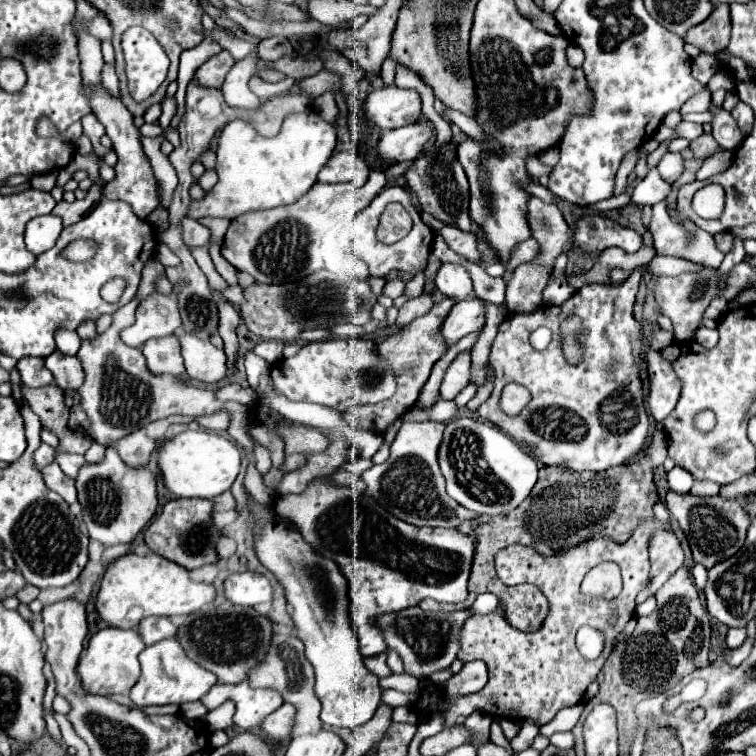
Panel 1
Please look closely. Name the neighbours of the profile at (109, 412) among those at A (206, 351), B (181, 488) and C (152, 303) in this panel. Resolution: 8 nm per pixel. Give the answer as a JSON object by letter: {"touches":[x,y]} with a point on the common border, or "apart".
{"A":{"touches":[201,384]},"B":{"touches":[235,442]},"C":{"touches":[126,327]}}

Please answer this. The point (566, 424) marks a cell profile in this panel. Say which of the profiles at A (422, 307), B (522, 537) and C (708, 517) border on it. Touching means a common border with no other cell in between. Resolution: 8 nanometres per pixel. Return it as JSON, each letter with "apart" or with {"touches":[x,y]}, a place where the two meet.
{"A":"apart","B":{"touches":[601,470]},"C":"apart"}

